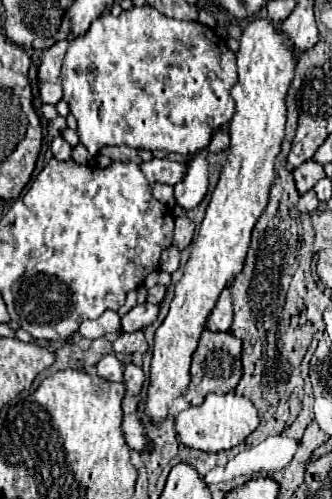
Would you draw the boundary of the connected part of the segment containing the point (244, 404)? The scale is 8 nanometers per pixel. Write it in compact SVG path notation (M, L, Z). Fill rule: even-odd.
M234 391L226 395L210 395L198 407L188 407L176 415L176 431L182 443L190 449L206 451L206 453L220 453L240 445L256 427L260 425L260 417L256 407L250 399L236 395Z

